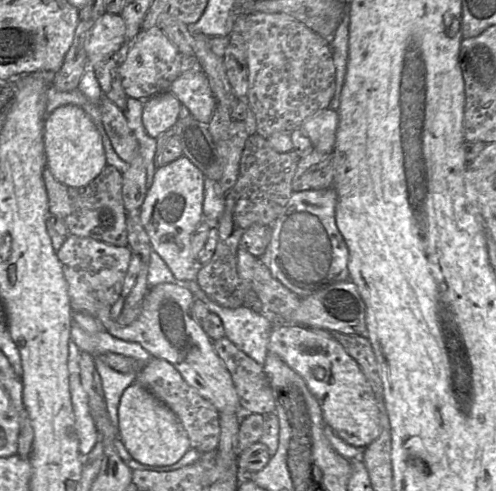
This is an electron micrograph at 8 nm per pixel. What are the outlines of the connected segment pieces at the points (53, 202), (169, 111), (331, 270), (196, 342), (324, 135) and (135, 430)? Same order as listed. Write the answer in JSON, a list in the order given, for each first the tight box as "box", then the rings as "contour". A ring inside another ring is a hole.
[{"box":[43,165,128,247],"contour":[[[106,165],[101,173],[86,186],[70,187],[59,182],[48,167],[43,170],[50,214],[62,218],[70,234],[89,237],[117,247],[128,246],[127,213],[122,197],[122,173]]]},{"box":[142,92,180,139],"contour":[[[171,92],[154,95],[143,102],[142,123],[147,134],[156,139],[179,119],[180,101]]]},{"box":[258,187,349,294],"contour":[[[334,187],[320,190],[293,191],[283,211],[271,225],[271,238],[267,246],[267,250],[263,256],[258,258],[260,258],[262,261],[265,261],[265,264],[267,265],[268,269],[270,270],[272,276],[275,279],[277,279],[281,284],[283,284],[285,287],[287,287],[294,293],[310,294],[313,291],[323,286],[337,282],[342,282],[349,279],[348,248],[336,224],[336,217],[335,217],[336,204],[337,204],[337,193]]]},{"box":[96,283,247,420],"contour":[[[161,283],[150,287],[142,299],[139,317],[128,326],[121,326],[110,316],[111,305],[102,304],[96,318],[112,336],[139,343],[151,357],[168,361],[181,374],[185,382],[208,399],[219,413],[234,413],[241,420],[247,412],[242,410],[231,375],[214,350],[213,341],[193,314],[194,295],[189,288]]]},{"box":[299,108,339,153],"contour":[[[325,108],[307,118],[299,127],[311,140],[314,149],[333,153],[339,124],[337,111]]]},{"box":[119,381,190,466],"contour":[[[136,381],[121,396],[119,437],[136,461],[150,466],[175,464],[190,449],[187,433],[176,414]]]}]

